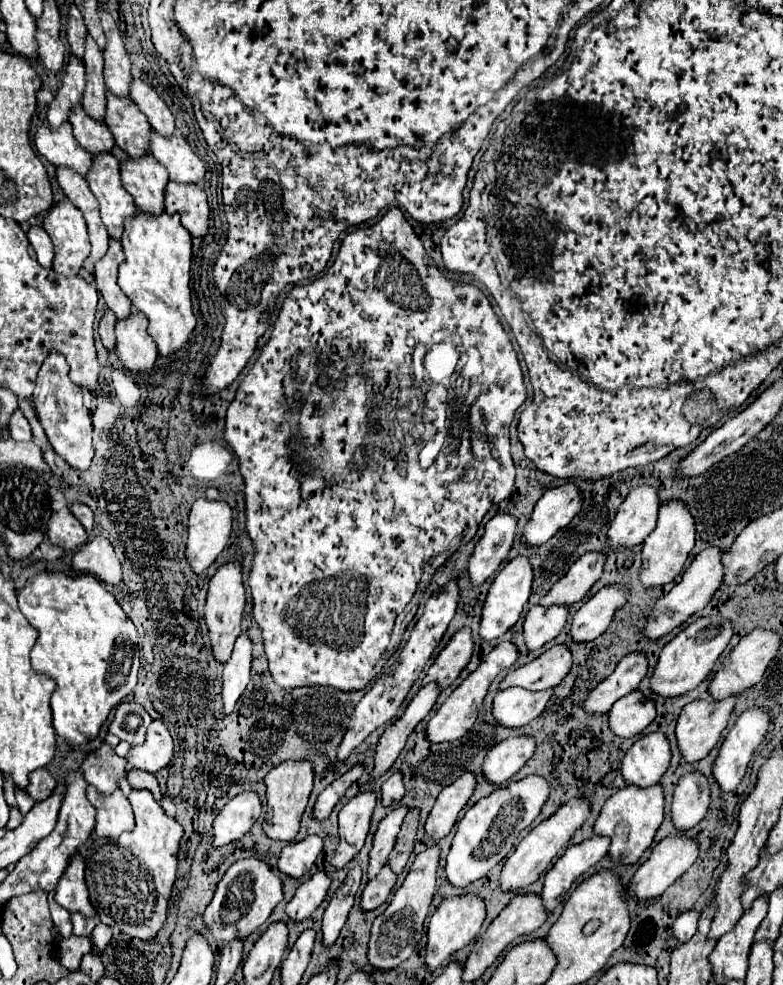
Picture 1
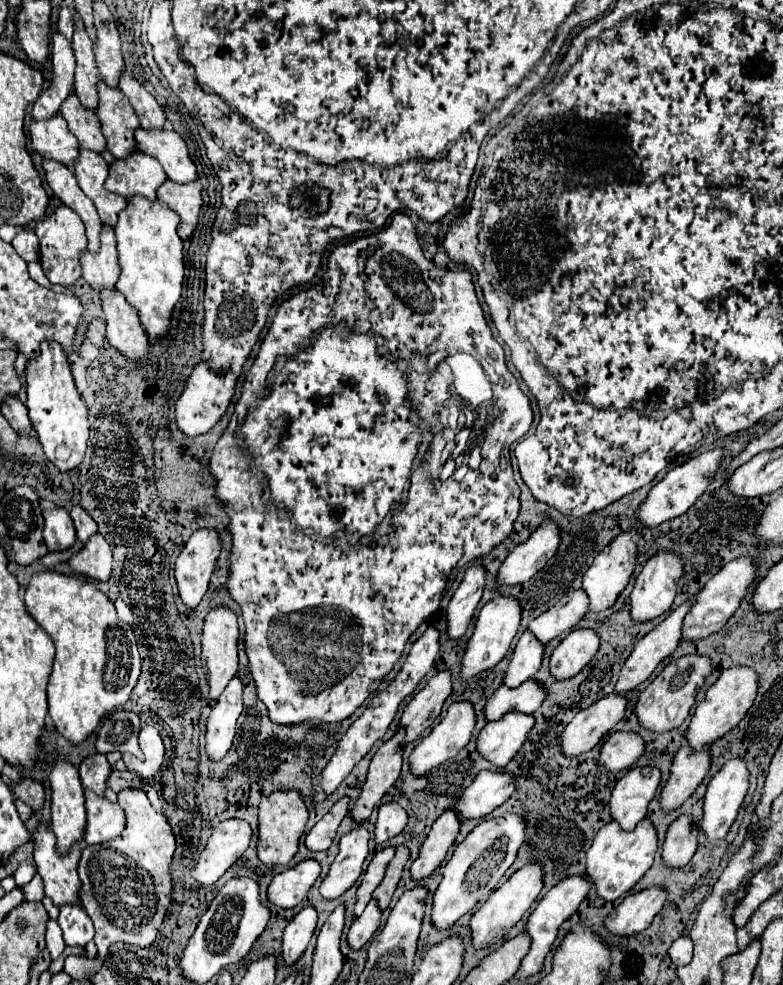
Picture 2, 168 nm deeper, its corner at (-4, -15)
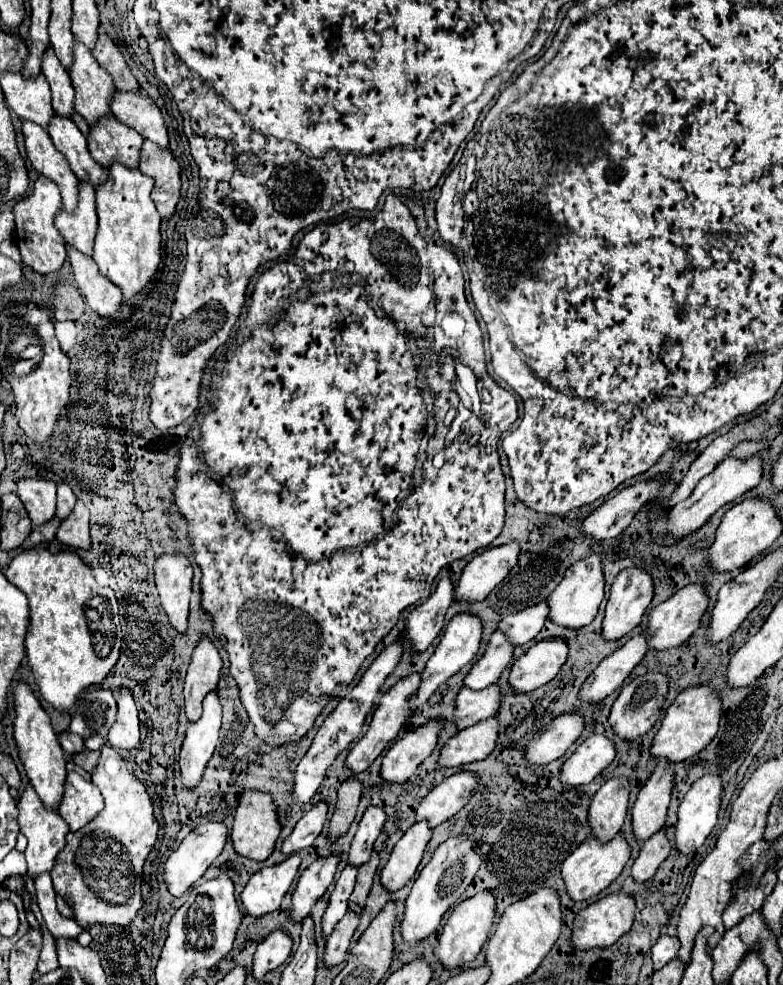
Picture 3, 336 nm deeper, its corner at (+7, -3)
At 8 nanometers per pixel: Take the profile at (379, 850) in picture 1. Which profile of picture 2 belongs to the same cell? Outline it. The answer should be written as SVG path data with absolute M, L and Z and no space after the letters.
M386 846L386 848L382 848L382 850L372 858L372 862L368 864L368 870L366 870L366 874L364 874L364 878L362 878L360 888L358 888L358 902L356 902L356 908L354 908L354 916L358 916L358 914L366 908L366 904L370 902L372 892L376 890L376 886L378 886L380 880L384 878L384 872L386 872L388 862L394 858L394 852L396 852L394 846Z

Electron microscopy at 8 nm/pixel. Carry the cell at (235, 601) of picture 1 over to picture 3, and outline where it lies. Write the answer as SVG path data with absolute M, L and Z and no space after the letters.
M201 638L199 646L193 652L193 660L187 670L185 688L183 688L185 716L189 722L201 718L203 700L209 692L217 688L221 666L223 662L215 644L209 638Z

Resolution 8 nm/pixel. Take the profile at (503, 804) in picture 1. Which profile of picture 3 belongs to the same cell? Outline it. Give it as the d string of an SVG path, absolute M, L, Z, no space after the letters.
M469 836L449 838L435 850L433 858L421 870L419 878L415 880L405 900L405 912L401 918L401 936L407 946L415 946L417 942L425 940L429 934L437 930L443 914L461 898L465 888L471 884L473 876L479 870L479 864L483 864L483 856L479 854L479 844L475 844Z

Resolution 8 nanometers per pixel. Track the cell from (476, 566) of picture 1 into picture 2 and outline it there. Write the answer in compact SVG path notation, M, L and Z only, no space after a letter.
M472 564L466 574L464 574L464 580L462 584L458 586L456 594L452 596L450 604L448 604L448 634L450 638L460 638L472 616L474 616L474 610L484 594L484 586L486 586L486 568L480 566L480 564Z

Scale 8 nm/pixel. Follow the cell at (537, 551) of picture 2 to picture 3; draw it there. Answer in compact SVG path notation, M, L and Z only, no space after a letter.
M519 544L489 548L477 554L465 568L453 590L453 602L481 602L517 564Z

